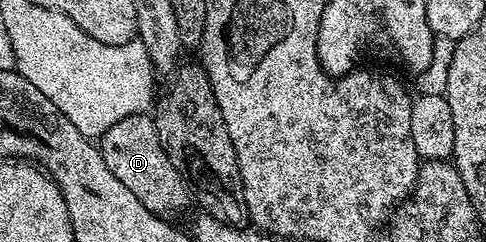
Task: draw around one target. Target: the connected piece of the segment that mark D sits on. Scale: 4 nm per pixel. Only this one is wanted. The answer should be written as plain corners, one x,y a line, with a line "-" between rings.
137,113
123,118
99,137
99,147
107,162
107,170
147,206
147,210
158,216
168,217
176,208
185,208
191,204
191,189
186,177
167,158
165,148
159,142
157,126
152,115

